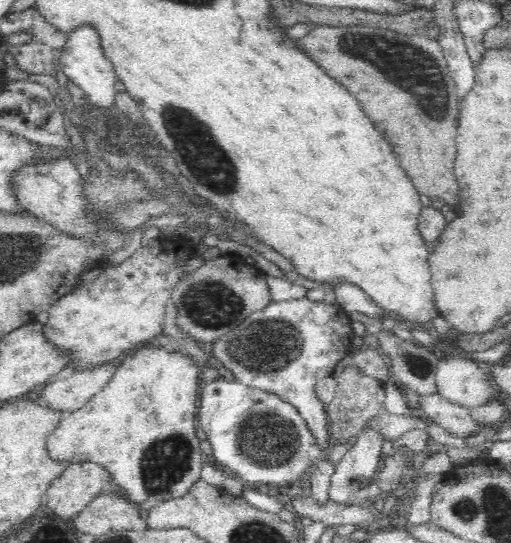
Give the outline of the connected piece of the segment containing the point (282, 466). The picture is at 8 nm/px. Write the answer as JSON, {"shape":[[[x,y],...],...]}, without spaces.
{"shape":[[[221,377],[216,378],[213,382],[210,382],[210,384],[203,383],[200,388],[200,394],[201,404],[198,408],[197,418],[200,423],[200,429],[203,430],[213,448],[211,459],[217,466],[233,470],[236,474],[236,478],[241,480],[242,483],[254,484],[255,482],[265,482],[265,486],[266,484],[276,484],[276,486],[284,486],[284,484],[288,484],[288,486],[297,486],[298,482],[309,476],[309,473],[319,464],[319,461],[323,456],[323,451],[318,447],[316,437],[314,437],[312,431],[308,429],[304,418],[298,413],[298,410],[292,406],[292,404],[282,400],[280,396],[259,390],[258,388],[244,387],[239,386],[238,384],[228,384]]]}

